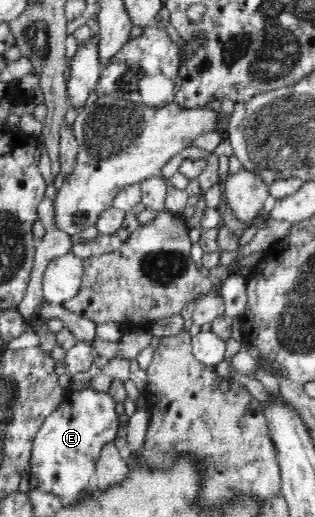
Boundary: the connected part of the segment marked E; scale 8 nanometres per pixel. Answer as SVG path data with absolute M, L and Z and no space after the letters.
M91 388L66 394L64 401L46 417L32 441L27 472L36 482L35 489L51 493L64 501L76 497L93 483L102 448L114 442L122 424L115 404L109 393Z

